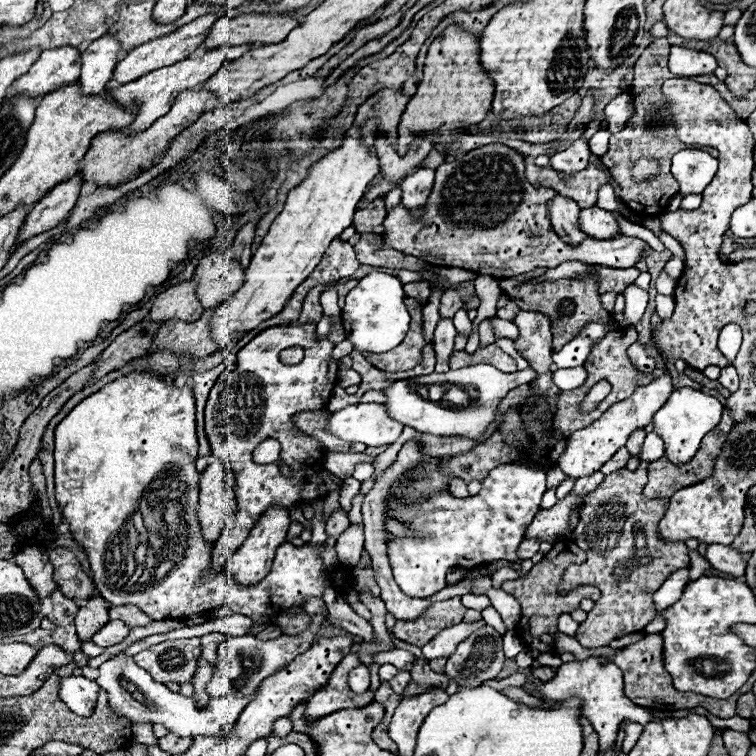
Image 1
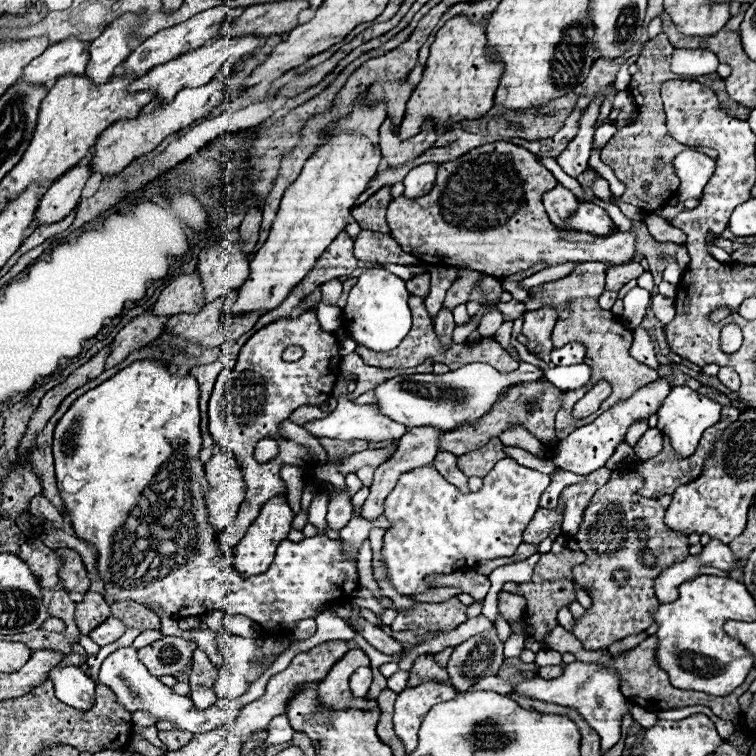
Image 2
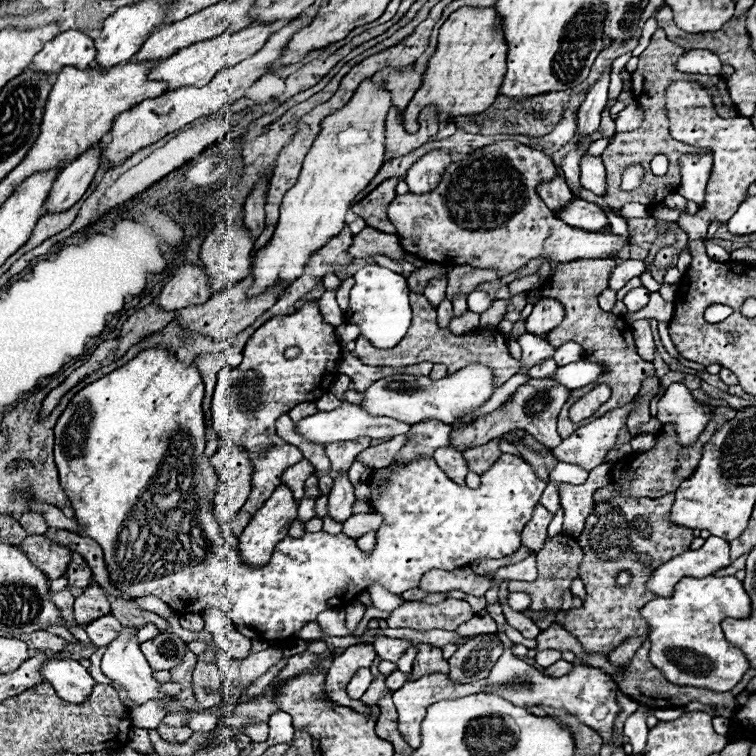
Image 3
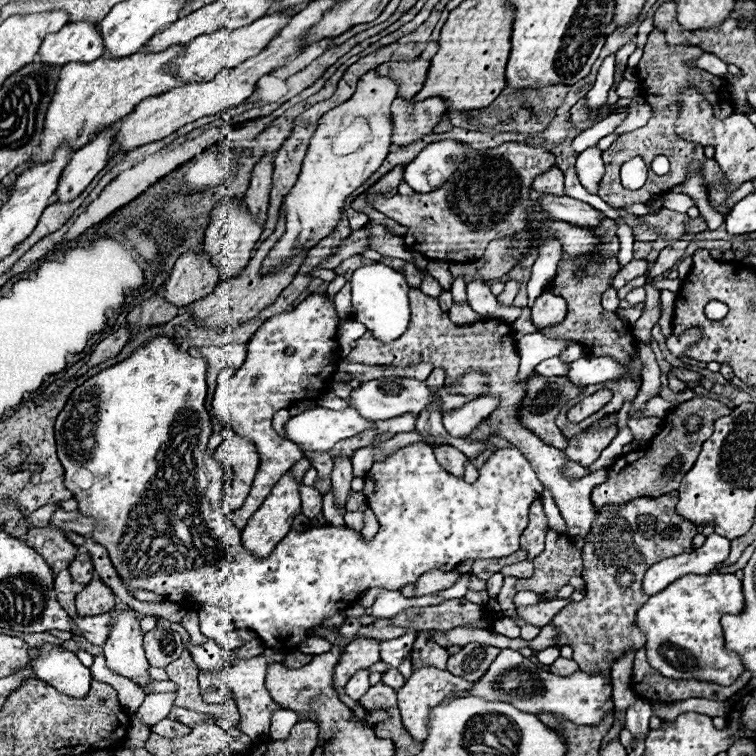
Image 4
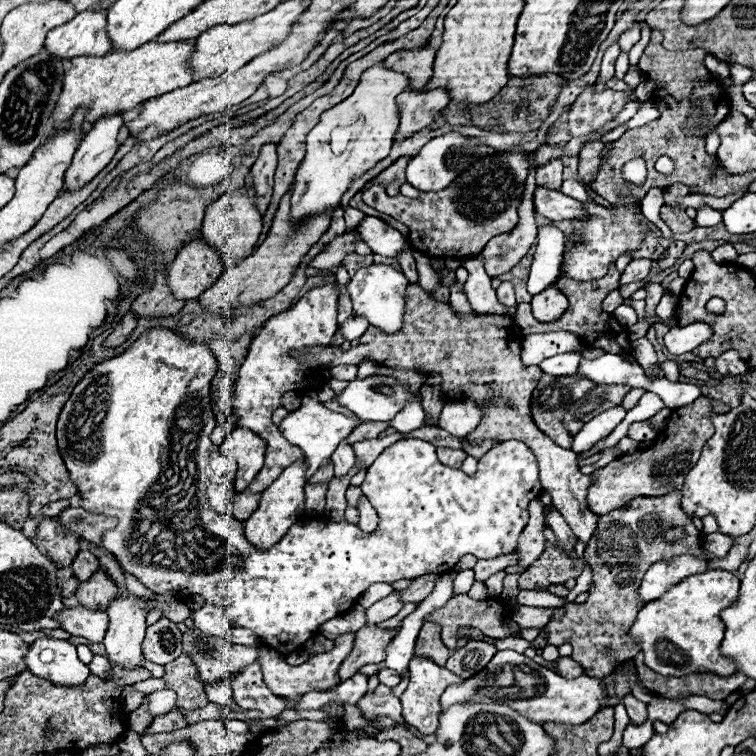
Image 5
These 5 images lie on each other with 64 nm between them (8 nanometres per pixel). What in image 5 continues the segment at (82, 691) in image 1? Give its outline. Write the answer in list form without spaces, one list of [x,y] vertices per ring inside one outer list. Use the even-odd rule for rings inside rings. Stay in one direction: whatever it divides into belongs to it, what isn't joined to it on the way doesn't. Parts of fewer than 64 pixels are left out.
[[[36,640],[30,646],[24,662],[34,676],[56,686],[82,686],[90,674],[88,666],[78,660],[76,648],[66,640]]]

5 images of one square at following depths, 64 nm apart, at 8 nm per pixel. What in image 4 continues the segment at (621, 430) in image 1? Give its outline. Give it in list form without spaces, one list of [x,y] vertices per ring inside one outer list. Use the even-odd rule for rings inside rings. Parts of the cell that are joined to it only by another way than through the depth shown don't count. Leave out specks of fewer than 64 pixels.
[[[610,424],[604,428],[602,426],[590,426],[590,428],[582,430],[580,434],[572,436],[568,440],[564,454],[568,460],[578,462],[584,468],[588,468],[600,458],[600,452],[612,442],[614,436],[616,436],[616,424]]]

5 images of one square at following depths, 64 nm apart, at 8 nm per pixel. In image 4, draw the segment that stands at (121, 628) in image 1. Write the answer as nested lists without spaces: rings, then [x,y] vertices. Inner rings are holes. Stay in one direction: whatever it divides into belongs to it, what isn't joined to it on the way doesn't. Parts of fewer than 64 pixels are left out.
[[[104,612],[98,616],[86,616],[86,618],[76,616],[72,620],[82,630],[82,636],[96,646],[102,646],[104,640],[108,640],[114,626],[114,618],[110,616],[110,612]]]

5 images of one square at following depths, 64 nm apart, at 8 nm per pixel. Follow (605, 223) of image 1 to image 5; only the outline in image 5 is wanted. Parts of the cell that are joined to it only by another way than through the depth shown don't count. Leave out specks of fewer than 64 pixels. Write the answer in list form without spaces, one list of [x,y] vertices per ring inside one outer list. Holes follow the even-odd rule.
[[[536,188],[534,194],[534,206],[536,212],[546,216],[552,222],[558,220],[586,220],[588,212],[584,210],[580,200],[574,200],[562,192],[556,190],[546,190],[546,188]]]

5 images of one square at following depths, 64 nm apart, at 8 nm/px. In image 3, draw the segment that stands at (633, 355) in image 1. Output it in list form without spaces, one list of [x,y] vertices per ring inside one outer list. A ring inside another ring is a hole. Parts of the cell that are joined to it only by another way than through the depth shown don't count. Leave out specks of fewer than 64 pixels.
[[[636,320],[632,324],[632,334],[634,334],[638,356],[646,362],[654,362],[654,348],[656,346],[654,346],[652,332],[650,332],[650,320]]]

